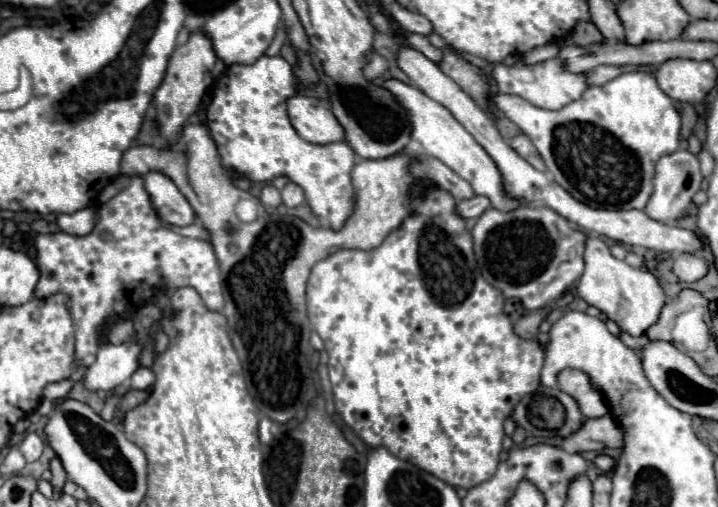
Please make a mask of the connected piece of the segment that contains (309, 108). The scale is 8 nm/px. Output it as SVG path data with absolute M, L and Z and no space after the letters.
M305 94L291 96L291 100L287 100L287 114L295 132L311 144L331 144L345 140L341 124L317 98Z

